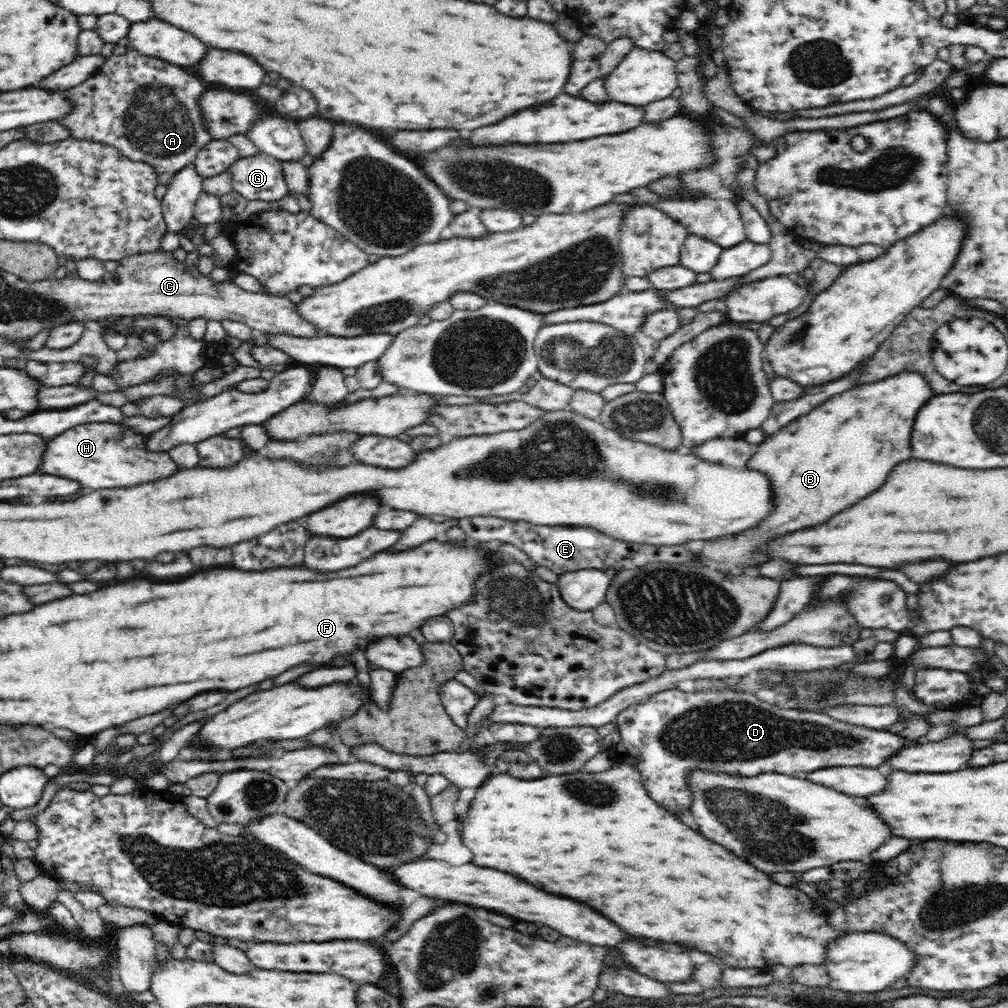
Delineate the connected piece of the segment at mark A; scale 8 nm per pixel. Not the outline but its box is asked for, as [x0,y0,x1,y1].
[59,46,213,175]

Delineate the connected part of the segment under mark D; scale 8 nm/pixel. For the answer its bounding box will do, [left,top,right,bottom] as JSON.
[610,687,912,814]

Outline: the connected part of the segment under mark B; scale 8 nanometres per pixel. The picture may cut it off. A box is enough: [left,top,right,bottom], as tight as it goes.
[698,372,936,572]

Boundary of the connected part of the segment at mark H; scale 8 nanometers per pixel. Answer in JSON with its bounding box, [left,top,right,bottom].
[40,422,178,490]

